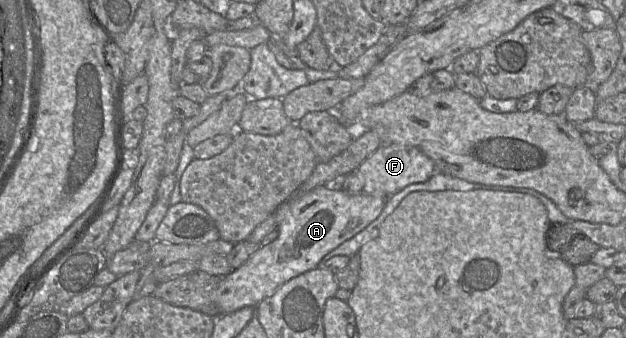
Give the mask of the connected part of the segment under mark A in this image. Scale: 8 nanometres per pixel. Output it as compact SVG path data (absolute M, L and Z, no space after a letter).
M322 185L311 191L292 196L274 213L278 229L276 240L259 245L242 266L221 278L216 290L216 303L220 308L220 314L231 313L247 306L256 307L290 279L323 266L323 262L330 257L333 250L360 233L379 217L386 199L384 196L369 195L364 192L351 194L337 185Z

